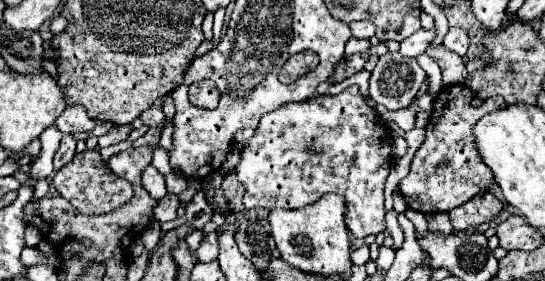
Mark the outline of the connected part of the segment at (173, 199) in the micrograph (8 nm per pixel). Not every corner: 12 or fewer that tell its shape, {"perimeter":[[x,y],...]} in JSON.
{"perimeter":[[166,194],[154,208],[158,222],[176,218],[178,196]]}

